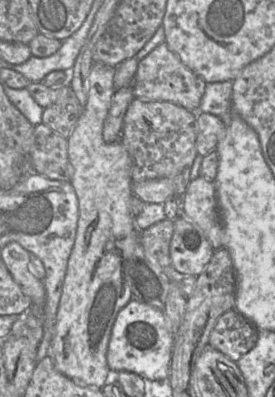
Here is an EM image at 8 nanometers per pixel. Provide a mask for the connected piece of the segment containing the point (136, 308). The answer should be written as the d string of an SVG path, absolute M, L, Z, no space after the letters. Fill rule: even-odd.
M132 299L118 312L113 324L106 355L108 367L110 371L134 372L143 379L152 381L166 379L170 375L173 342L174 335L169 330L169 322L164 311Z

